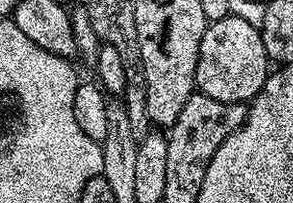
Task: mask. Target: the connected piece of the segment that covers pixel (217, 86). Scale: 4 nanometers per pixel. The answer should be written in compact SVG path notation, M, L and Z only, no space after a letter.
M219 18L210 21L203 32L195 68L195 86L210 98L226 104L248 103L262 88L262 83L253 82L253 77L261 73L264 75L270 66L271 59L265 55L258 27L247 24L247 20L242 18Z

